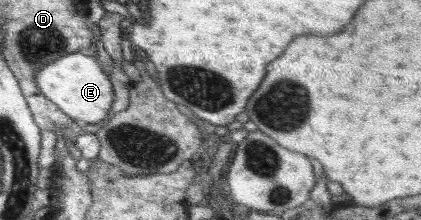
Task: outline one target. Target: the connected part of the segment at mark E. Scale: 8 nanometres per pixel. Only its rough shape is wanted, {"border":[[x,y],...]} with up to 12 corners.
{"border":[[68,53],[34,75],[73,120],[109,118],[113,88],[100,62]]}

